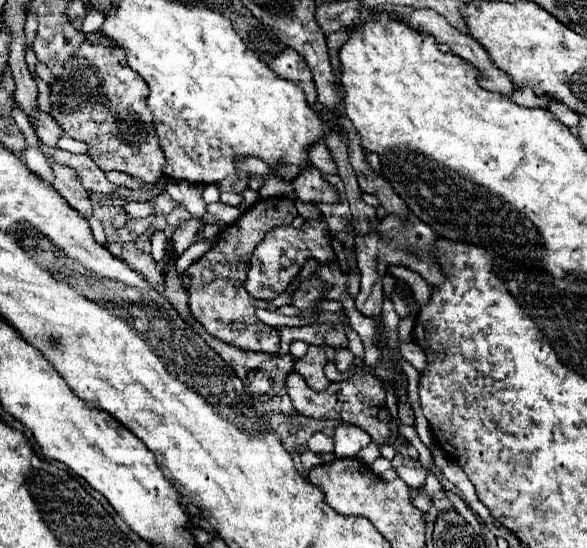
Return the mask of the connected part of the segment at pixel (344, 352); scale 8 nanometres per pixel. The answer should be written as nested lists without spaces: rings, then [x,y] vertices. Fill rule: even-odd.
[[[337,349],[337,353],[335,353],[335,367],[347,369],[347,367],[351,367],[353,359],[355,359],[355,355],[349,349]]]

